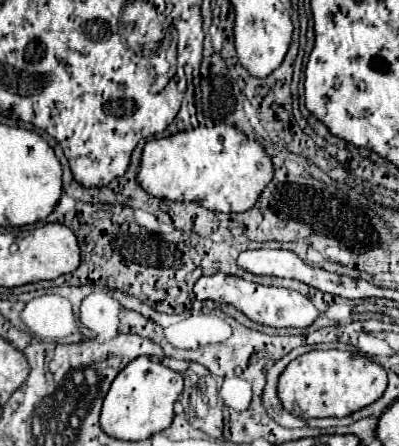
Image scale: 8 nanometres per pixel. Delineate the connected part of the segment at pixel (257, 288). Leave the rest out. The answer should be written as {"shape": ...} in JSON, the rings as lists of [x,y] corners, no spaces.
{"shape":[[[215,273],[215,275],[203,275],[195,283],[195,295],[197,299],[213,299],[219,303],[233,303],[239,311],[243,311],[249,319],[269,325],[269,327],[309,327],[319,311],[313,307],[309,297],[301,295],[299,291],[293,289],[283,289],[283,287],[265,287],[259,283],[245,281],[235,275],[225,275],[225,273]]]}

